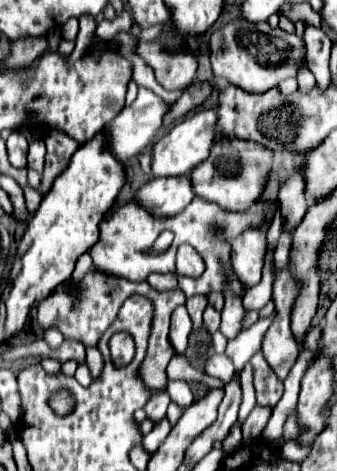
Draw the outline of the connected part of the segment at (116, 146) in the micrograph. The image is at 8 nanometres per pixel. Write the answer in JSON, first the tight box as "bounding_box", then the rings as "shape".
{"bounding_box":[105,86,171,162],"shape":[[[139,86],[137,100],[131,106],[125,106],[121,110],[121,114],[105,126],[107,144],[113,150],[113,154],[123,162],[141,154],[159,136],[159,132],[163,128],[163,118],[165,118],[165,114],[169,114],[169,110],[171,110],[171,106],[167,102],[163,102],[153,90],[149,90],[145,86]]]}

